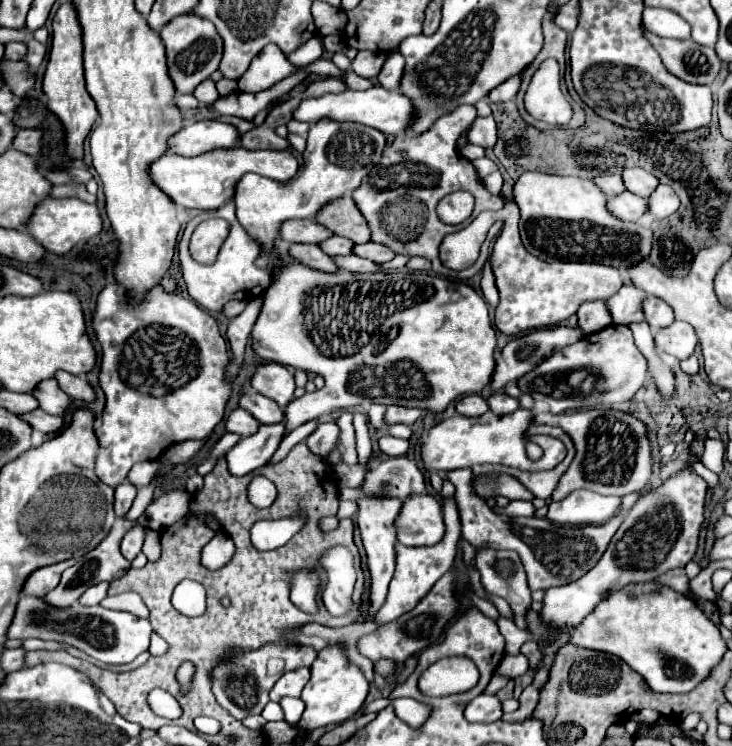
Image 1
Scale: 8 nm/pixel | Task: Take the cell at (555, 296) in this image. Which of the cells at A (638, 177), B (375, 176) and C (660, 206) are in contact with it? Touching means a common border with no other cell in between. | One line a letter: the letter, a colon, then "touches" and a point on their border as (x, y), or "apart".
A: apart
B: touches (495, 239)
C: apart

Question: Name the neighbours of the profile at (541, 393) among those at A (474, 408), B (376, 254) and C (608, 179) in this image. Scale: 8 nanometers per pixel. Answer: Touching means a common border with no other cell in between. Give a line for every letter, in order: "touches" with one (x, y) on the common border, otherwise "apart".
A: apart
B: apart
C: apart

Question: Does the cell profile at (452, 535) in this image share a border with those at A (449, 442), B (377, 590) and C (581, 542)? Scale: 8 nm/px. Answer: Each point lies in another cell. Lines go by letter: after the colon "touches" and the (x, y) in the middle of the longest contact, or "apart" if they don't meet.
A: apart
B: touches (390, 581)
C: touches (458, 515)

